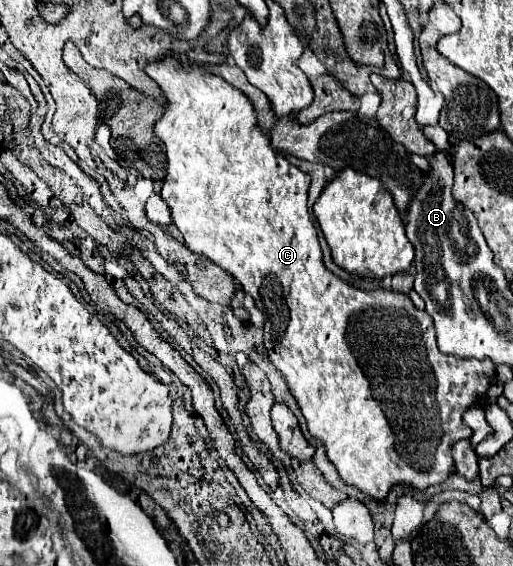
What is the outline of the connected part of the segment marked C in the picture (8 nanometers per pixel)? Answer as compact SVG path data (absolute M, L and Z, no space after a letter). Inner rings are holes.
M166 54L156 62L148 62L144 66L144 72L154 78L154 82L160 86L160 90L164 94L164 114L154 124L154 132L164 142L166 158L168 158L166 176L162 180L160 196L170 206L174 224L182 232L186 246L196 254L204 254L210 262L218 264L222 270L232 274L240 282L242 290L246 294L250 294L254 298L256 306L262 310L262 314L264 314L264 346L268 350L270 362L288 380L290 392L296 398L296 402L298 402L298 406L300 406L300 410L302 410L302 414L308 422L310 434L324 442L326 454L328 454L330 462L338 468L340 478L346 484L356 486L364 494L372 496L374 500L386 498L388 490L394 484L400 484L400 482L406 482L406 484L420 488L420 490L444 482L448 478L448 474L454 472L452 444L462 440L462 438L472 436L472 430L462 422L462 414L470 404L478 402L480 394L484 394L488 390L488 384L494 378L494 364L490 360L474 360L474 358L458 358L458 356L442 354L436 346L434 322L432 322L430 314L418 310L406 294L398 294L398 292L384 290L384 288L378 288L378 290L354 288L354 286L346 284L344 280L340 280L336 274L332 274L324 266L322 248L320 248L320 242L318 242L318 232L316 232L316 226L310 218L308 204L306 204L310 176L306 172L302 172L300 168L296 168L294 164L290 164L284 158L284 154L276 152L270 146L268 136L258 126L256 112L254 112L248 96L238 92L238 88L230 86L220 76L206 72L206 68L202 64L184 62L176 54Z

